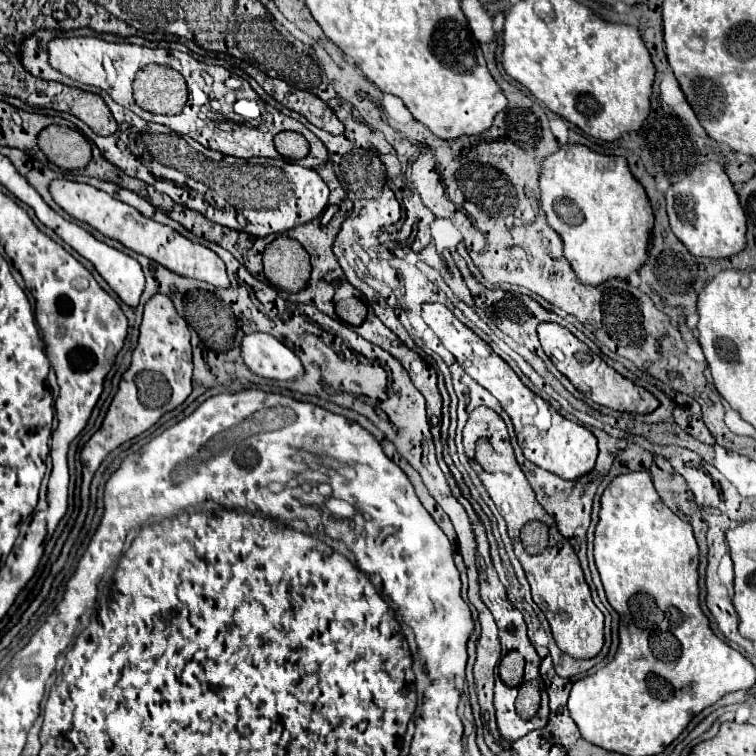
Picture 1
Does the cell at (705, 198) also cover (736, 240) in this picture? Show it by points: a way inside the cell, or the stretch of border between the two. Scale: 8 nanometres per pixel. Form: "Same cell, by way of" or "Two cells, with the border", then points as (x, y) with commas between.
Same cell, by way of (718, 219)

